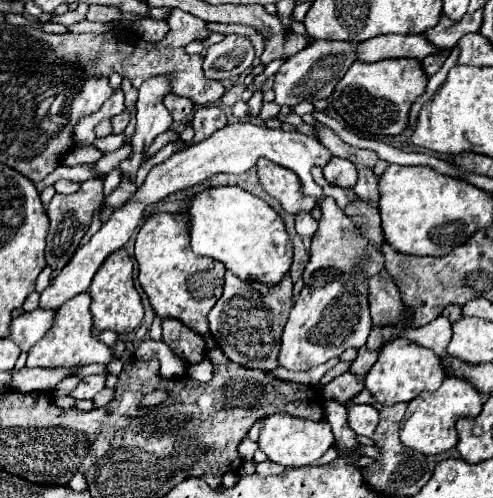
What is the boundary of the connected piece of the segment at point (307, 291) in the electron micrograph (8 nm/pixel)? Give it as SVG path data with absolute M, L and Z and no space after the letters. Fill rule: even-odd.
M324 198L320 202L322 220L320 228L312 238L312 256L304 270L304 288L294 302L290 318L284 326L282 348L280 348L280 366L286 370L310 370L328 362L330 358L338 358L346 348L360 348L366 344L368 332L372 328L370 310L368 310L368 288L366 276L374 276L384 268L384 256L356 230L354 222L336 206L334 198Z

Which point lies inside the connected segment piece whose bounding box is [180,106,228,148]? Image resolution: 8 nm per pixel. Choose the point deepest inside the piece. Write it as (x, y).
(206, 121)

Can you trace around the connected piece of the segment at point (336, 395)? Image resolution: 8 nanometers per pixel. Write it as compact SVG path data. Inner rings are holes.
M344 372L342 376L334 378L330 384L322 388L322 396L324 400L336 400L340 404L346 404L350 398L354 398L362 390L364 390L364 378Z

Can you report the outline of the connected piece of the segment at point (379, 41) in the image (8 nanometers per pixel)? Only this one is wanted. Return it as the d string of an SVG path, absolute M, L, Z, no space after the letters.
M386 34L366 40L358 46L358 60L362 62L378 62L386 58L416 58L424 60L426 56L436 54L440 48L432 48L424 34L406 36L406 34Z

